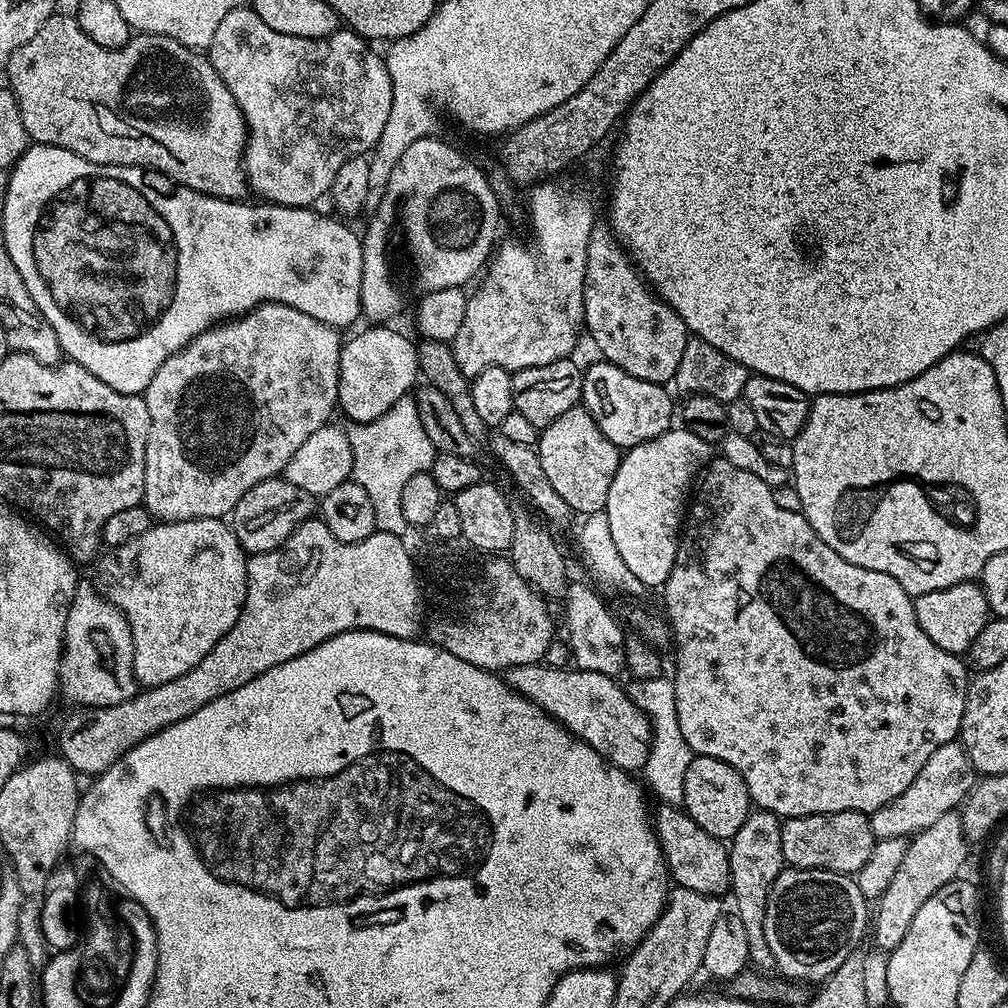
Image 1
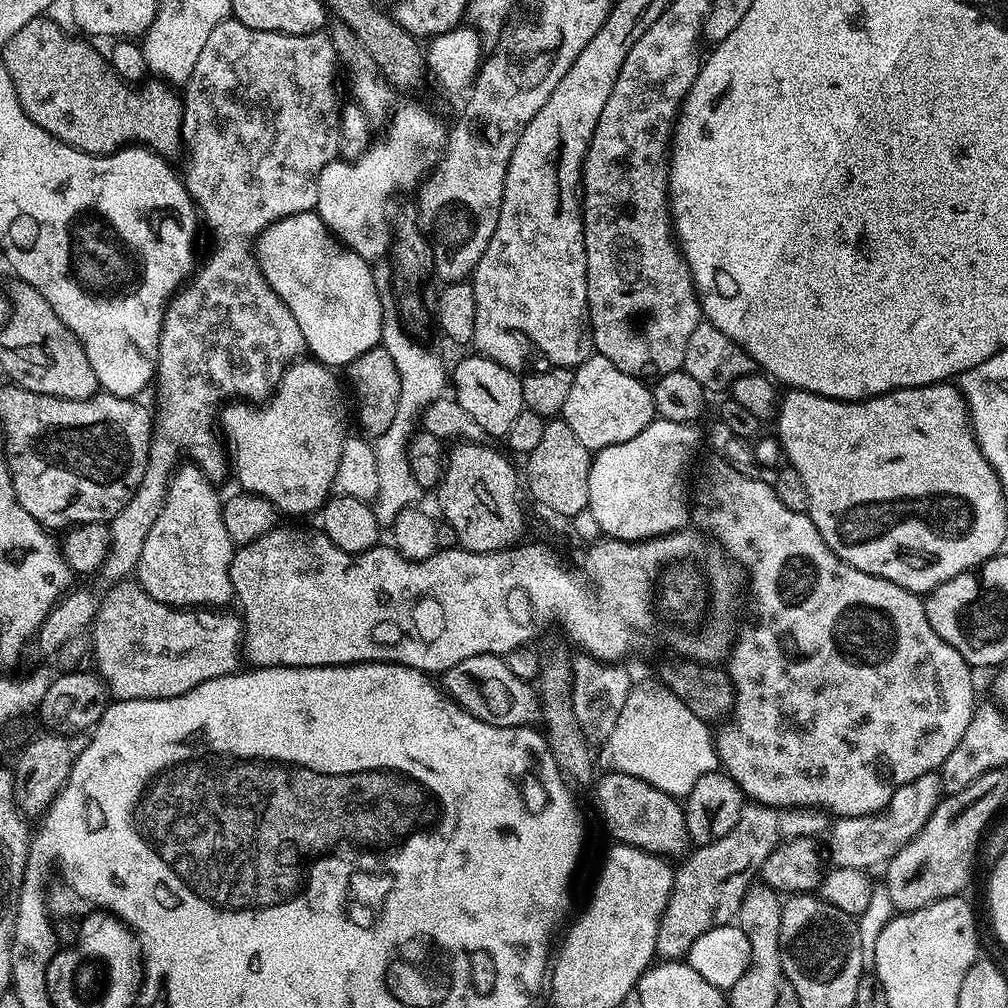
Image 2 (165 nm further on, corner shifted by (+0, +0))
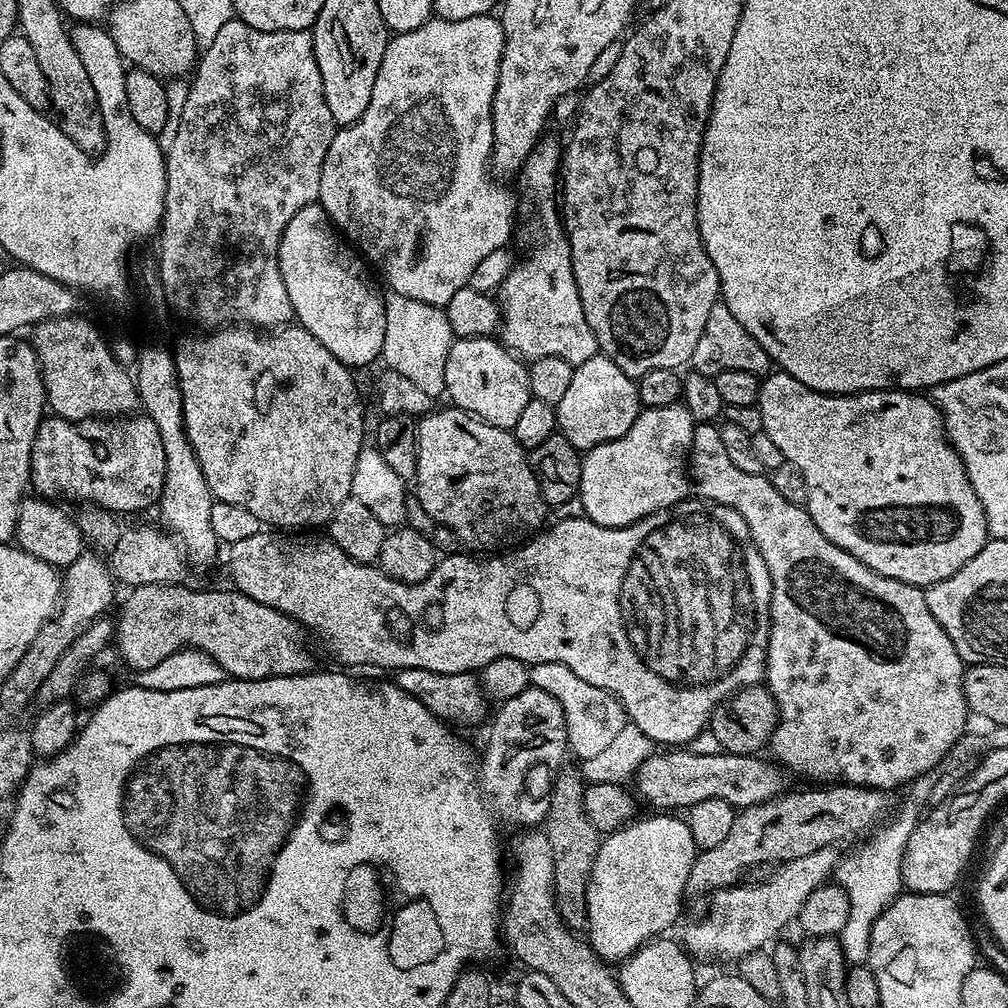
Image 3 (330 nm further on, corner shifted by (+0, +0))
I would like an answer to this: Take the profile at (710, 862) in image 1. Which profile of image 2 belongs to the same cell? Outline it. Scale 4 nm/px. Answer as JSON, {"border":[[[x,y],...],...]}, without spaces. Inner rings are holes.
{"border":[[[608,770],[608,773],[598,780],[595,781],[596,804],[600,807],[604,828],[613,836],[611,839],[615,843],[644,848],[655,856],[665,858],[680,858],[689,851],[691,836],[681,801],[677,797],[663,793],[642,778],[615,770]]]}

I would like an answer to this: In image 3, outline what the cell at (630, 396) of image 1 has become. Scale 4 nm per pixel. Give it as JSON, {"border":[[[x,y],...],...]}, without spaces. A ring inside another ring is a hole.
{"border":[[[597,354],[594,358],[586,358],[586,362],[577,364],[574,367],[574,378],[570,378],[570,387],[566,389],[566,395],[562,402],[556,406],[556,427],[559,435],[564,436],[578,450],[587,450],[610,442],[614,438],[622,438],[630,426],[642,411],[640,395],[636,389],[637,381],[621,370],[614,361],[606,355]]]}

